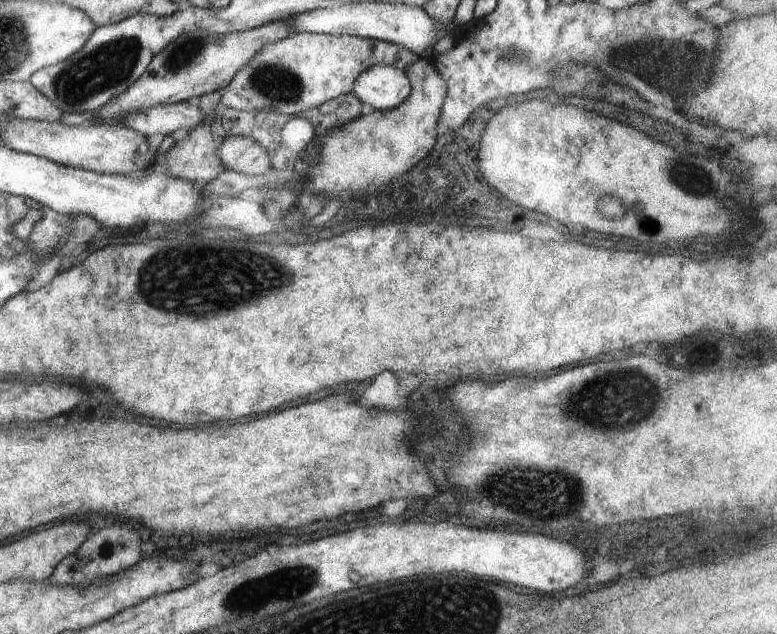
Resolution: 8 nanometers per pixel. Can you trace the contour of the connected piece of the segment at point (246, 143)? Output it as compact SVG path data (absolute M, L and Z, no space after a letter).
M225 136L216 148L218 159L227 170L249 176L263 174L271 167L268 152L255 139L244 136Z

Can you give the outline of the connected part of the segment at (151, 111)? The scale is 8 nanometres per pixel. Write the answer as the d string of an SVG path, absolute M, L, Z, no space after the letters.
M186 101L171 103L171 104L156 104L146 109L134 111L127 111L124 115L120 116L120 125L122 127L133 129L140 132L144 137L148 139L160 139L165 135L180 134L183 131L187 131L190 128L200 125L202 119L202 113L198 109L198 106L189 105Z

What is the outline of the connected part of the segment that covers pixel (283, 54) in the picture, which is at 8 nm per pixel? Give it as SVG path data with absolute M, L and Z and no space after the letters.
M296 32L287 38L263 45L234 75L223 89L220 108L238 111L269 109L293 116L295 113L318 107L333 97L351 92L353 81L371 65L389 65L402 71L417 57L408 50L393 43L356 37L353 35L332 35L329 33Z

